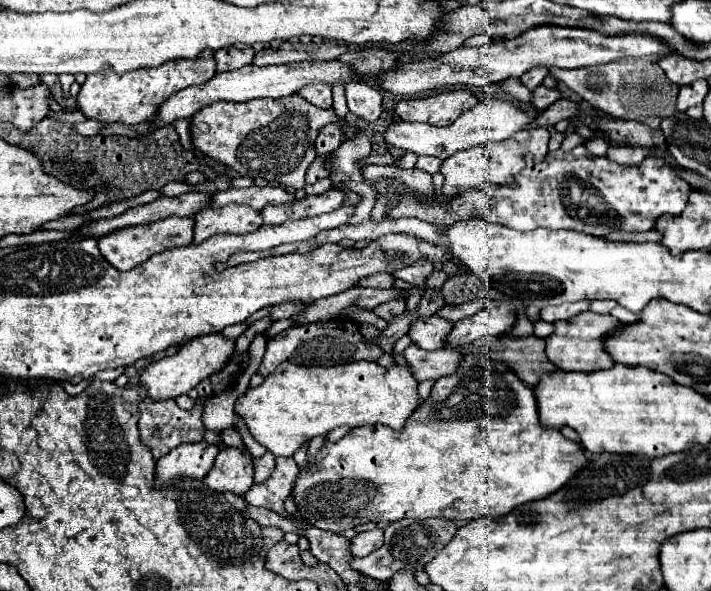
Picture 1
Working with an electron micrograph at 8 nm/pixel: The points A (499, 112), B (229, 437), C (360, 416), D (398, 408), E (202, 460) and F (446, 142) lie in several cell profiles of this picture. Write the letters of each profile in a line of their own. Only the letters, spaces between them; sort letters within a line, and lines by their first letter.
A F
B
C D
E

